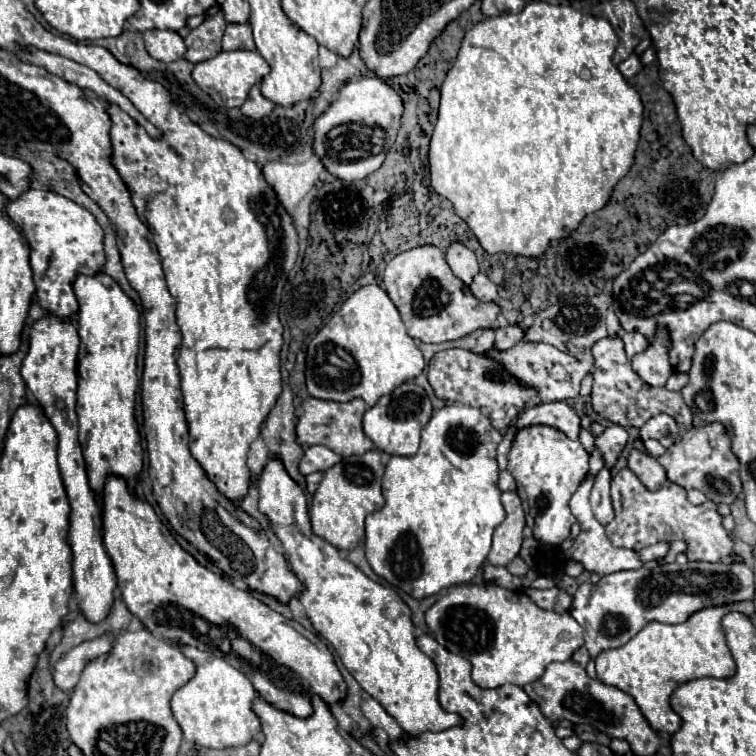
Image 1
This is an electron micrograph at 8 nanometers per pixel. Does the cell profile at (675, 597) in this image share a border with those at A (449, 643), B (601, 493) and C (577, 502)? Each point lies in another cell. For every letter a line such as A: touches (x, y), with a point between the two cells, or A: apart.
A: touches (579, 625)
B: apart
C: touches (621, 570)

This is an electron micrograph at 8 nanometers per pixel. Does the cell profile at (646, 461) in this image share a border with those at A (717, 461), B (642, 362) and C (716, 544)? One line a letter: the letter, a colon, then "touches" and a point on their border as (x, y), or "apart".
A: touches (662, 466)
B: apart
C: touches (643, 482)

